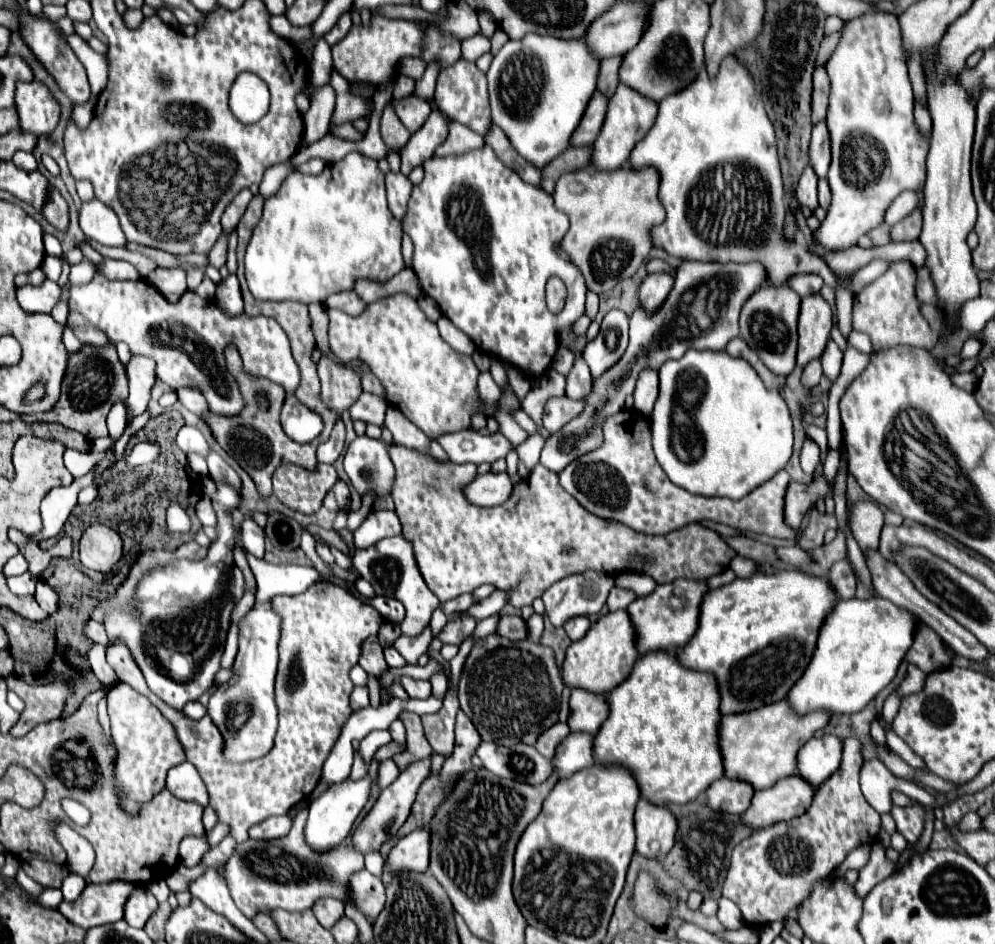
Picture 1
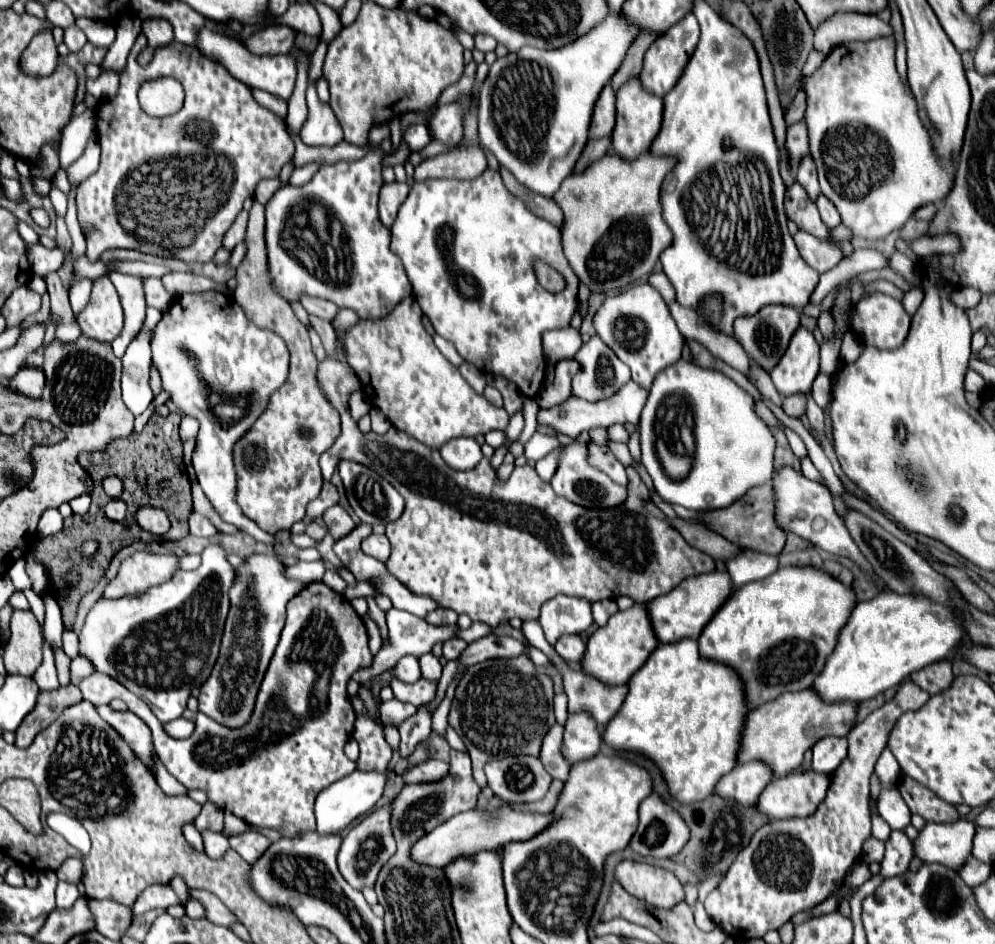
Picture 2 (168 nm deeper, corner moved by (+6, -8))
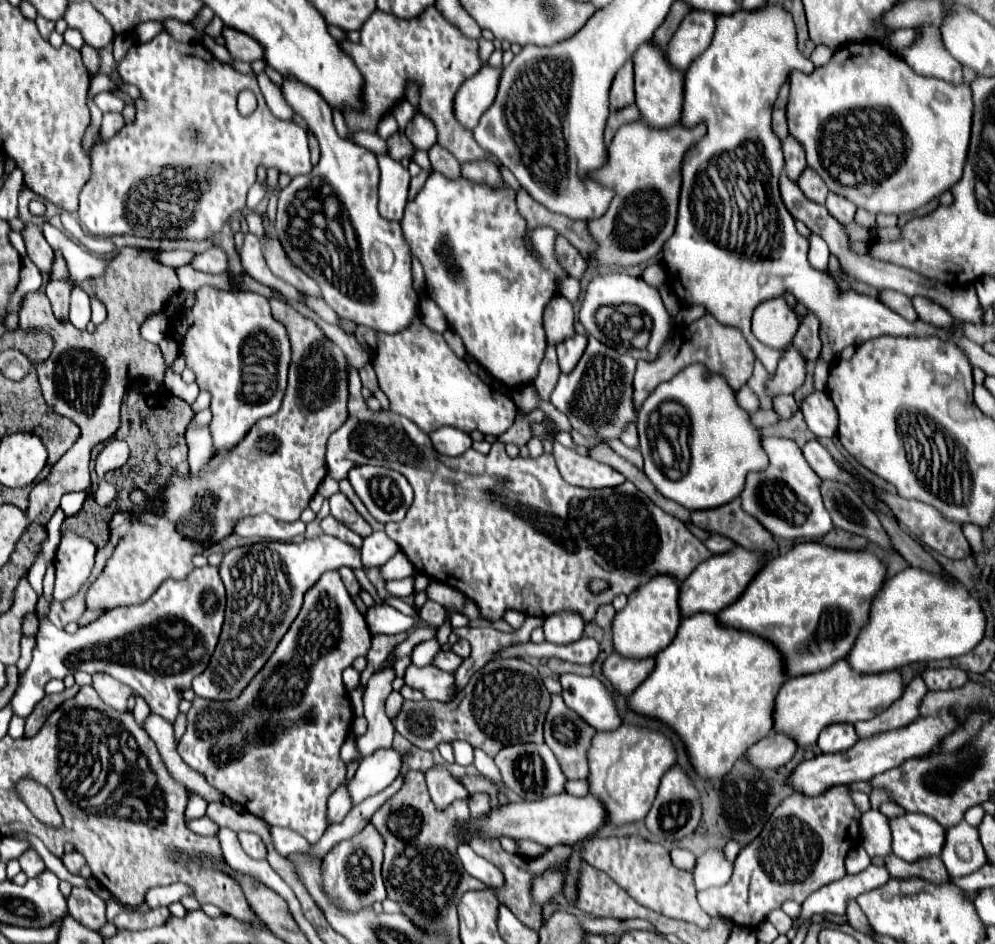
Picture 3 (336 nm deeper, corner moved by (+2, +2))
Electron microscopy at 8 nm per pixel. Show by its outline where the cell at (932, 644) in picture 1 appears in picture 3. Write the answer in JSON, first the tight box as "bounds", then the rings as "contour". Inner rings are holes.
{"bounds":[922,668,968,690],"contour":[[[926,668],[922,680],[930,690],[950,690],[964,686],[968,674],[962,668]]]}

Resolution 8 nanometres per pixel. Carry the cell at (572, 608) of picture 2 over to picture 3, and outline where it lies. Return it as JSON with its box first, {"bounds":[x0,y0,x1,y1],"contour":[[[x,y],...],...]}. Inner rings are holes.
{"bounds":[544,612,584,644],"contour":[[[560,612],[556,616],[544,618],[544,634],[548,642],[568,644],[584,634],[584,620],[572,612]]]}

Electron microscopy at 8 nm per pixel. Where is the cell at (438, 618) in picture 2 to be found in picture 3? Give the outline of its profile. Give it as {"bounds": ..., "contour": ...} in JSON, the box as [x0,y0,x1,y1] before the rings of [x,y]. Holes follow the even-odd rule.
{"bounds":[420,600,448,626],"contour":[[[428,600],[428,602],[420,608],[420,616],[422,616],[422,620],[426,620],[428,624],[436,624],[436,626],[442,626],[442,624],[446,622],[446,618],[448,618],[446,608],[440,606],[440,604],[436,604],[436,602],[432,602],[432,600]]]}

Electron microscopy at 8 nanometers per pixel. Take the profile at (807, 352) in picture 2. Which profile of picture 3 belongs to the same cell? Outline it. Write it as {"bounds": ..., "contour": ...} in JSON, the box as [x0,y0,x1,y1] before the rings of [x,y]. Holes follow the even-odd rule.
{"bounds":[768,344,808,396],"contour":[[[790,344],[778,362],[776,374],[768,380],[770,396],[794,394],[794,390],[800,388],[806,380],[806,364],[808,360],[804,360],[804,354],[794,344]]]}

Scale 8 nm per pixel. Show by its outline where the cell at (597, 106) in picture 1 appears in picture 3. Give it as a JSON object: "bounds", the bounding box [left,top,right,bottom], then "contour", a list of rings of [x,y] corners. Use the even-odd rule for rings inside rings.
{"bounds":[610,60,634,110],"contour":[[[628,60],[614,76],[610,88],[610,110],[632,106],[632,102],[634,102],[634,72],[632,60]]]}

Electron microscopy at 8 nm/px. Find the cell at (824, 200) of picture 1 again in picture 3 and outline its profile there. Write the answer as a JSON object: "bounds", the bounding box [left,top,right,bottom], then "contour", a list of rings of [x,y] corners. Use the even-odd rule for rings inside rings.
{"bounds":[826,192,856,224],"contour":[[[832,192],[826,198],[826,208],[842,224],[850,224],[854,220],[854,214],[856,214],[856,206],[850,200],[844,200],[842,196],[836,196]]]}

